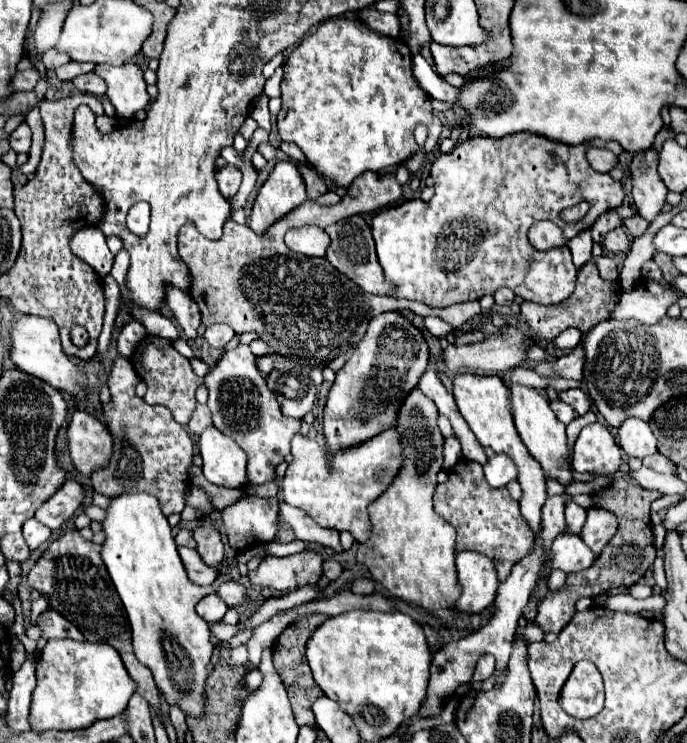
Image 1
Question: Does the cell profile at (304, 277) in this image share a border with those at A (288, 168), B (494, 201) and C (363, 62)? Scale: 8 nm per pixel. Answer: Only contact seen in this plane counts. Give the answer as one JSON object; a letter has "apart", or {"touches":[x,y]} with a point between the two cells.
{"A":{"touches":[275,221]},"B":{"touches":[429,305]},"C":{"touches":[362,174]}}

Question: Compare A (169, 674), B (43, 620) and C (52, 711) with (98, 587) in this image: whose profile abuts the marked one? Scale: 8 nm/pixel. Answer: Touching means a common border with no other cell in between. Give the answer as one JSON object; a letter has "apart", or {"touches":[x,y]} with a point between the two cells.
{"A":{"touches":[128,622]},"B":{"touches":[69,621]},"C":{"touches":[119,656]}}

